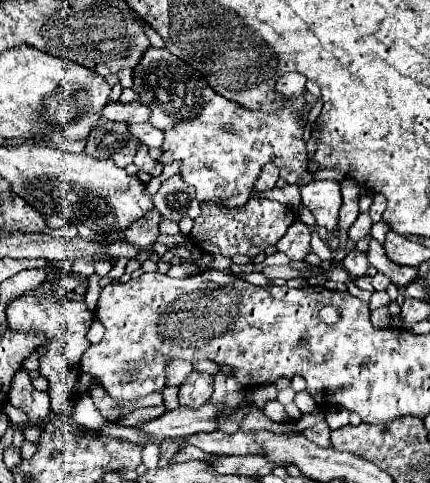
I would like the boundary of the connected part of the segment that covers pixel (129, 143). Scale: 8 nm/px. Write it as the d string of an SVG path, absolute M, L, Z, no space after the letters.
M108 123L88 135L84 153L96 159L112 159L118 167L124 169L128 163L132 163L136 147L138 141L132 133L126 131L126 123Z

